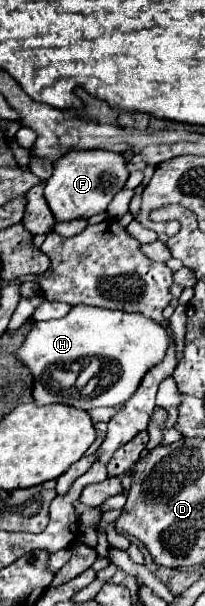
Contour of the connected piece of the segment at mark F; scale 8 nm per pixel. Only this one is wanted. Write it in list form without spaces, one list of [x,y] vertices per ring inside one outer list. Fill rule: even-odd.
[[[70,151],[70,155],[64,155],[54,163],[54,173],[46,181],[44,195],[56,221],[90,219],[92,215],[106,211],[114,195],[124,187],[128,175],[126,155],[112,151]]]

